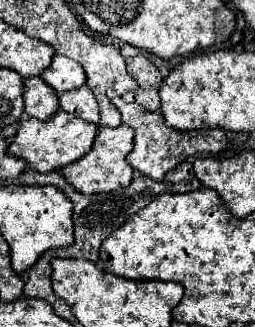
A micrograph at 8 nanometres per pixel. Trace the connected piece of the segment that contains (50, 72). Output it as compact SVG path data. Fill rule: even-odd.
M54 55L50 67L42 73L42 79L56 93L66 93L66 91L74 91L82 87L86 81L86 75L84 75L84 69L76 61L62 55Z

